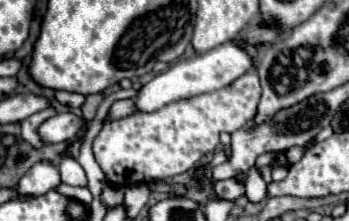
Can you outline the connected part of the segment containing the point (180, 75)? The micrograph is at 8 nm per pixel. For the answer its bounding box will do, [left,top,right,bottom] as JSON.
[107,41,251,119]

